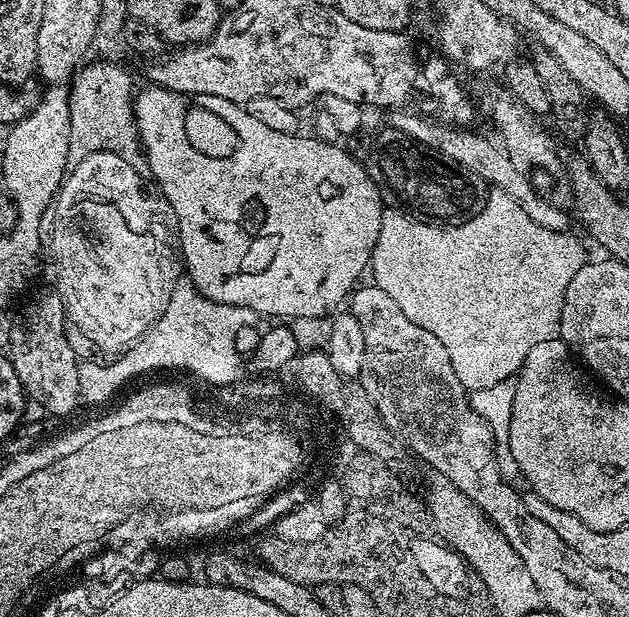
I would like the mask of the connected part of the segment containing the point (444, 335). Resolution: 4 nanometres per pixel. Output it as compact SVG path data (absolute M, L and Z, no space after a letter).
M492 189L490 193L486 195L481 212L474 214L462 226L436 224L420 220L415 216L408 216L401 210L384 209L383 219L381 220L381 232L377 236L377 244L371 253L371 260L373 263L373 274L375 270L374 281L381 284L383 290L389 292L389 296L393 296L393 300L397 300L397 308L401 308L401 312L405 312L405 316L409 316L409 320L413 320L413 324L421 324L421 328L425 328L425 332L433 332L433 336L437 336L437 340L441 340L441 344L445 344L445 348L449 352L449 360L457 372L457 380L461 380L464 384L471 384L471 382L495 382L492 386L481 387L480 390L474 391L472 389L469 397L472 410L477 411L488 422L498 424L499 421L499 423L502 423L504 418L510 417L513 412L515 377L523 367L525 356L529 356L533 346L541 344L541 340L549 340L558 335L565 290L569 288L569 280L573 280L575 273L582 268L585 255L583 255L582 244L573 235L562 234L564 231L559 228L546 230L546 228L536 224L527 215L525 208L517 200L513 200L513 196L496 189Z

